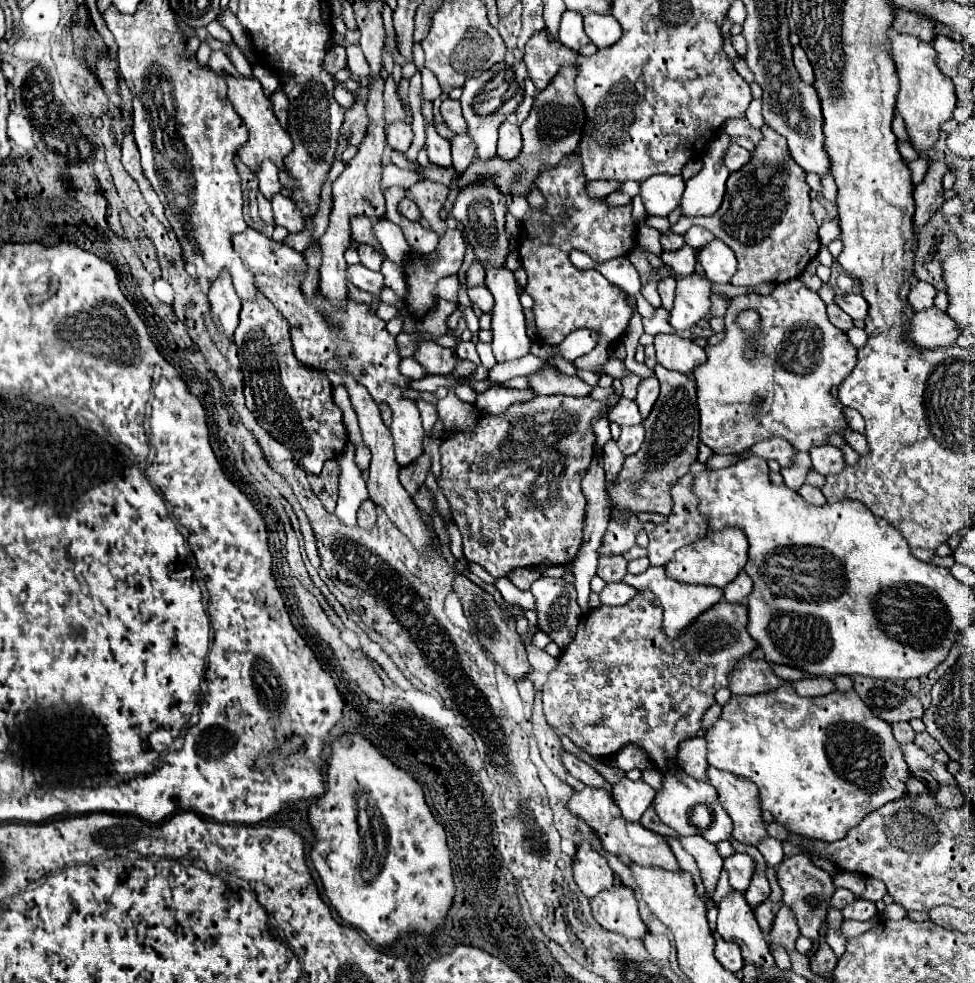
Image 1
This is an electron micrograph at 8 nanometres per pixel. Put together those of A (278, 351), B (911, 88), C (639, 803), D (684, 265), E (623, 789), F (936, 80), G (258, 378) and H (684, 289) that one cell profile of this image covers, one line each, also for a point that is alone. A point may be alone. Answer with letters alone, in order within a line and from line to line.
A G
B F
C E
D
H

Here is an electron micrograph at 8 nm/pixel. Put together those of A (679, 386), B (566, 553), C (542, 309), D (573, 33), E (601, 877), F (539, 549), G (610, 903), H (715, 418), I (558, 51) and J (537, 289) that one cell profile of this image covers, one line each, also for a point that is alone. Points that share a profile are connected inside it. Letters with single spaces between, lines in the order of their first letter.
A
B F
C J
D
E
G
H
I

